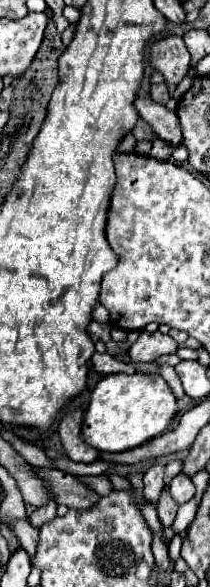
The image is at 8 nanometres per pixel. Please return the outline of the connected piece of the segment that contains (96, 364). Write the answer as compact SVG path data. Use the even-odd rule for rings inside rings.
M95 352L93 358L93 368L99 372L99 374L113 374L113 372L125 372L125 374L133 374L135 368L131 364L125 364L125 362L119 362L117 358L113 358L111 354L99 354Z

